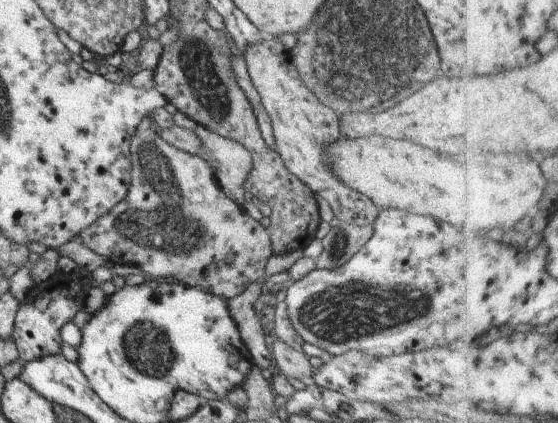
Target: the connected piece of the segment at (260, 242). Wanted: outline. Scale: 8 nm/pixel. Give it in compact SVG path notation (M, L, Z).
M146 116L139 122L137 131L133 134L131 139L131 187L127 197L116 205L111 207L111 211L107 211L107 215L97 219L95 223L89 225L79 233L78 238L87 244L87 247L91 247L95 253L107 257L113 261L114 264L136 264L138 265L143 273L146 275L147 280L153 280L156 277L162 277L163 279L173 279L175 282L185 283L189 286L199 287L203 291L211 291L219 297L225 299L233 299L238 295L241 295L251 283L257 280L266 279L265 265L267 261L274 254L271 251L272 243L268 230L261 226L260 222L256 219L251 218L244 209L235 203L233 199L229 199L223 189L219 187L215 175L209 167L209 163L205 159L201 159L198 154L191 154L185 150L179 150L172 145L169 145L167 141L163 141L159 137L158 128L156 123L151 122L150 117Z

